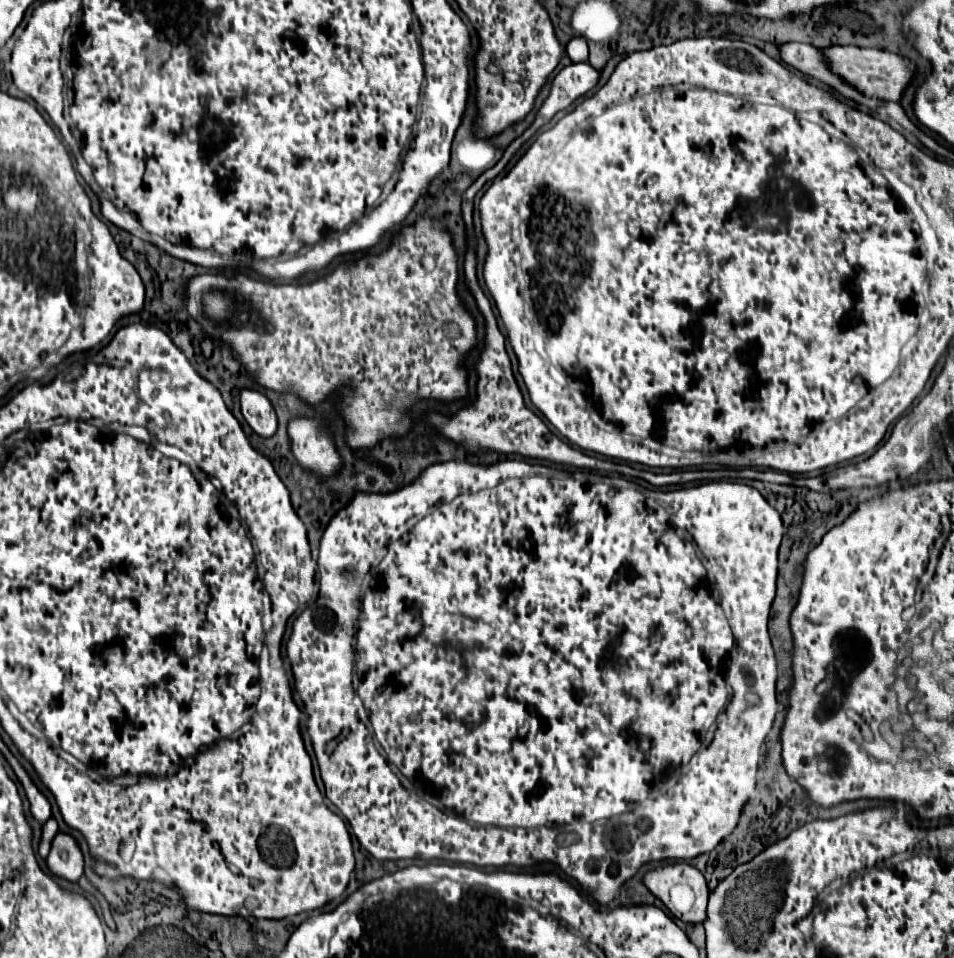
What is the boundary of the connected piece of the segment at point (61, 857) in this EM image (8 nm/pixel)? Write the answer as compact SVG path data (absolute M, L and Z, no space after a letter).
M58 832L52 840L52 850L46 858L46 864L52 874L56 874L68 882L78 882L78 878L82 876L84 858L82 858L82 852L80 852L78 844L74 842L74 838Z

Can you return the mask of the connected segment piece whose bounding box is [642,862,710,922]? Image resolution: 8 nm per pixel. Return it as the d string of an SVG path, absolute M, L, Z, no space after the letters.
M676 862L676 864L664 864L660 868L654 868L650 872L644 874L642 878L644 886L656 896L660 898L670 910L672 910L672 904L670 904L670 888L674 884L688 884L694 894L696 894L696 900L692 904L692 910L682 914L682 912L674 912L672 914L684 922L704 922L706 920L706 902L708 902L708 886L706 886L706 880L704 876L700 874L698 868L686 864L686 862Z

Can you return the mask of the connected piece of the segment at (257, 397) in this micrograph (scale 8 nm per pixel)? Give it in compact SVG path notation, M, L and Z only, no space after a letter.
M242 388L240 402L242 402L242 414L256 434L268 438L276 432L276 426L278 426L276 412L270 400L260 390Z

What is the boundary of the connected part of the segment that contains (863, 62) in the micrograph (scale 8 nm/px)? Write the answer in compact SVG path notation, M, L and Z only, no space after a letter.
M830 46L824 48L824 60L832 72L836 72L842 80L848 80L858 92L864 96L880 98L886 102L898 102L902 96L902 90L912 78L914 66L892 52L886 50L876 50L876 48L858 48L858 46Z

